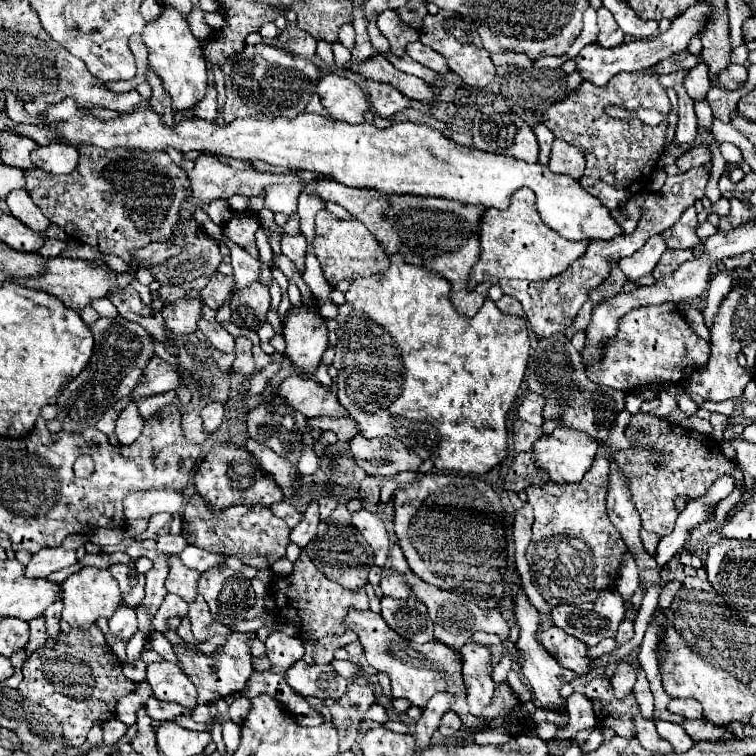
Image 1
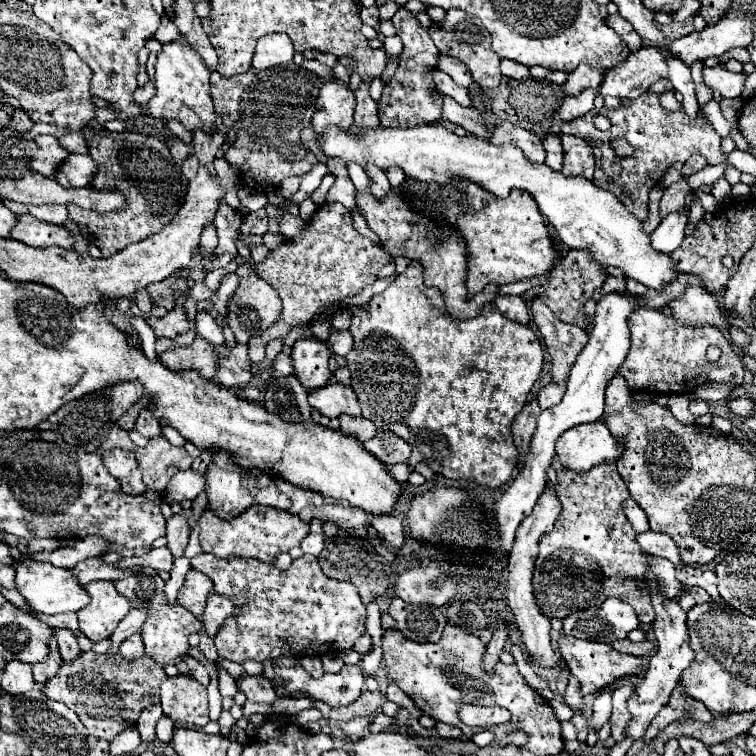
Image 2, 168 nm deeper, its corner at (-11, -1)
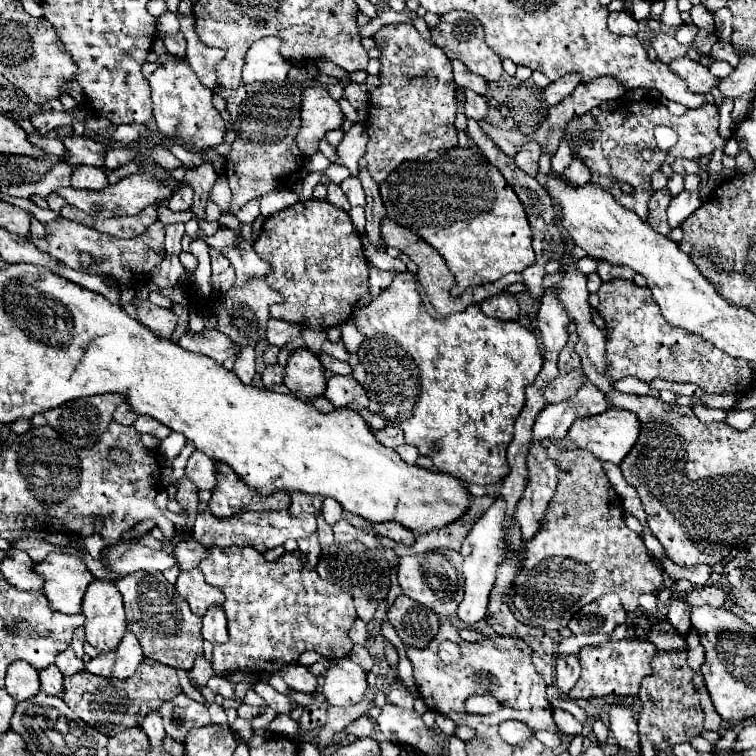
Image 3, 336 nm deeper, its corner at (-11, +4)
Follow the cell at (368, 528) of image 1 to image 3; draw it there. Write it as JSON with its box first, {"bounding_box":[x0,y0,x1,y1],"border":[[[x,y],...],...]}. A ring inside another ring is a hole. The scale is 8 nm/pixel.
{"bounding_box":[374,521,416,547],"border":[[[394,521],[376,523],[376,525],[374,525],[374,531],[376,531],[378,535],[382,535],[382,537],[388,537],[388,539],[396,541],[396,543],[402,543],[404,547],[412,547],[412,543],[416,541],[416,535],[414,535],[410,529],[402,527],[400,523],[394,523]]]}

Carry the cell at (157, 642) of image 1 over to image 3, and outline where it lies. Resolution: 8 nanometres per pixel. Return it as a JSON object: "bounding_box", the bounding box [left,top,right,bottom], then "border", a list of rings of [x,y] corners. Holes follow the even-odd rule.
{"bounding_box":[208,675,238,699],"border":[[[214,675],[210,681],[208,681],[208,687],[214,691],[214,693],[218,693],[218,695],[222,695],[224,699],[238,699],[236,695],[234,695],[234,685],[230,683],[230,681],[226,681],[224,677],[218,677],[218,675]]]}

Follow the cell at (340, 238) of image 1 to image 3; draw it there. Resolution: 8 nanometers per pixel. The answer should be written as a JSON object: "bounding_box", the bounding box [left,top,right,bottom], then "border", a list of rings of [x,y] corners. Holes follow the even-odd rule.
{"bounding_box":[254,201,368,329],"border":[[[298,201],[268,217],[254,243],[254,251],[272,265],[266,281],[284,297],[270,307],[274,319],[312,329],[336,327],[350,319],[356,303],[368,291],[368,263],[360,235],[348,213],[328,201]]]}

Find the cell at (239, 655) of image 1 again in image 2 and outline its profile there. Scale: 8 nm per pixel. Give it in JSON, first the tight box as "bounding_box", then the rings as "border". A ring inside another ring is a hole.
{"bounding_box":[236,674,278,704],"border":[[[244,674],[244,676],[240,676],[236,680],[236,686],[252,702],[272,704],[278,698],[272,684],[270,684],[270,680],[266,676],[248,676],[248,674]]]}

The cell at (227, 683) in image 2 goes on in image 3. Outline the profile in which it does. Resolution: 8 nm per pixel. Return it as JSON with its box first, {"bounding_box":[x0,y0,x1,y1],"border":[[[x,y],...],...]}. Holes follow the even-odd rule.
{"bounding_box":[200,547,356,675],"border":[[[210,547],[210,549],[208,549],[208,557],[200,563],[200,569],[202,569],[202,573],[204,573],[204,579],[206,579],[210,585],[218,587],[218,589],[226,595],[224,613],[226,613],[226,619],[228,619],[228,635],[230,635],[230,639],[228,639],[228,643],[214,645],[214,671],[216,671],[216,675],[224,675],[224,673],[230,673],[230,671],[244,671],[244,673],[254,673],[254,675],[260,675],[260,673],[264,673],[264,671],[266,671],[266,673],[276,673],[280,667],[290,665],[290,663],[296,663],[298,657],[300,657],[304,651],[316,651],[316,653],[320,653],[320,655],[324,655],[324,657],[328,657],[328,659],[338,659],[338,657],[348,657],[348,655],[350,655],[354,643],[352,643],[350,637],[348,637],[348,629],[350,629],[350,625],[352,625],[354,619],[356,619],[352,595],[346,593],[346,591],[342,591],[342,589],[338,589],[338,587],[334,587],[334,585],[330,585],[328,581],[320,579],[316,571],[302,567],[302,559],[300,559],[298,553],[284,553],[282,557],[278,557],[276,561],[270,563],[270,561],[264,559],[264,555],[262,555],[260,551],[256,551],[256,549],[252,549],[252,547]]]}

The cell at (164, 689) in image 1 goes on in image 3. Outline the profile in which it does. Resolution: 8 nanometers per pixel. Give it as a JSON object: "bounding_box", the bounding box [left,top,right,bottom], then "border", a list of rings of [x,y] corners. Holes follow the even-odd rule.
{"bounding_box":[160,693,210,743],"border":[[[180,693],[172,701],[164,703],[160,711],[162,711],[166,735],[180,743],[184,743],[184,739],[192,727],[204,727],[210,723],[208,707],[186,697],[184,693]]]}

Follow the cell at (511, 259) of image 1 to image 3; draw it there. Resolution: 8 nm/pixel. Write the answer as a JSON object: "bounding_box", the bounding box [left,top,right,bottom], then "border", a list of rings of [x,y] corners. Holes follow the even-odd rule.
{"bounding_box":[380,147,536,297],"border":[[[472,147],[430,151],[428,155],[420,159],[402,163],[400,167],[396,167],[396,171],[392,171],[392,175],[388,175],[388,179],[384,179],[384,183],[380,183],[380,197],[388,211],[388,217],[406,229],[412,229],[416,235],[420,235],[428,245],[432,245],[444,257],[446,265],[450,267],[456,279],[456,285],[452,289],[452,295],[456,297],[466,287],[498,281],[506,273],[524,271],[536,261],[536,255],[532,251],[532,235],[528,227],[528,217],[524,213],[522,203],[518,201],[518,197],[478,197],[478,191],[482,193],[482,191],[500,189],[500,193],[504,193],[508,185],[492,187],[488,185],[492,181],[486,181],[482,185],[480,183],[482,179],[478,177],[478,169],[472,169],[472,156],[475,156],[474,159],[478,161],[489,163],[478,149]]]}

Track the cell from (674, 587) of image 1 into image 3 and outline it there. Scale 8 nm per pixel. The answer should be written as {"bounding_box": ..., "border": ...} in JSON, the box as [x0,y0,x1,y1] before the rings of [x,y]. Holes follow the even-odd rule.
{"bounding_box":[686,586,728,607],"border":[[[703,586],[702,589],[694,589],[686,596],[690,606],[710,605],[721,607],[726,603],[726,599],[728,599],[727,591],[715,586]]]}

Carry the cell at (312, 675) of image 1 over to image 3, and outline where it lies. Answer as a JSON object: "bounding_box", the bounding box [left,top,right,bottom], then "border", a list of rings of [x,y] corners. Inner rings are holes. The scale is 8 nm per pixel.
{"bounding_box":[324,657,366,705],"border":[[[348,657],[330,663],[324,695],[330,705],[356,705],[366,693],[366,673]]]}

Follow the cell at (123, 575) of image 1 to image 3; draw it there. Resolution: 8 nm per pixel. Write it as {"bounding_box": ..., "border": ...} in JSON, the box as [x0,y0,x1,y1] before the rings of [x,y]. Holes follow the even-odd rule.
{"bounding_box":[116,571,204,671],"border":[[[144,571],[126,575],[124,579],[116,581],[116,587],[124,597],[128,627],[138,637],[144,655],[172,669],[190,671],[194,659],[204,655],[204,639],[200,633],[202,619],[190,611],[188,603],[176,591],[176,587],[170,585],[162,573]]]}

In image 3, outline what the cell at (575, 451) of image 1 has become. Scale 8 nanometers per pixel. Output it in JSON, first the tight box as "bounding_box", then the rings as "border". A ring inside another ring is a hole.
{"bounding_box":[568,407,640,465],"border":[[[612,407],[600,415],[594,415],[594,417],[584,417],[580,421],[576,421],[568,431],[568,437],[576,447],[584,447],[584,449],[592,451],[598,459],[610,461],[616,465],[636,445],[638,435],[640,435],[640,421],[636,419],[636,415],[632,415],[630,411],[624,411],[624,409],[616,409],[616,407]]]}

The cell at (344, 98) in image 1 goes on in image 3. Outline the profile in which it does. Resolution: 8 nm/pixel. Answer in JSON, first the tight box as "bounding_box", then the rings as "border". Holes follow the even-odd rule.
{"bounding_box":[296,85,344,155],"border":[[[320,85],[308,87],[302,95],[300,107],[300,131],[296,133],[296,145],[304,155],[318,151],[318,141],[330,129],[338,129],[344,123],[338,101],[334,101],[328,91]]]}

